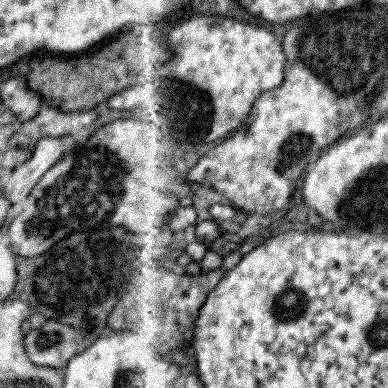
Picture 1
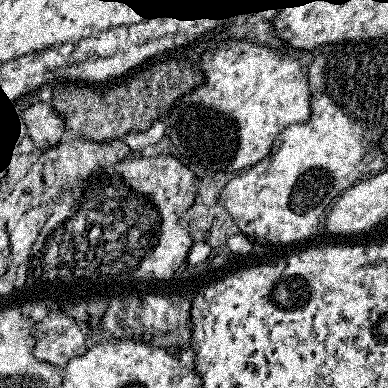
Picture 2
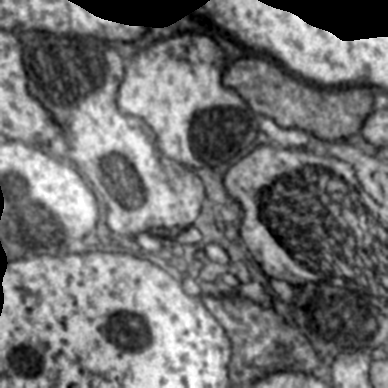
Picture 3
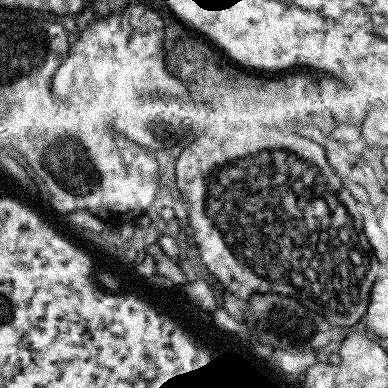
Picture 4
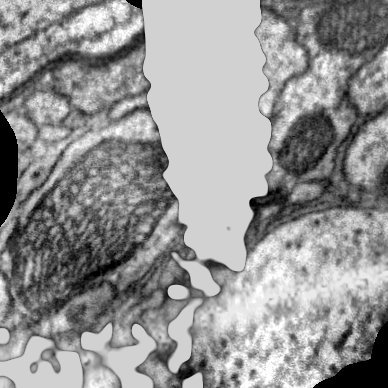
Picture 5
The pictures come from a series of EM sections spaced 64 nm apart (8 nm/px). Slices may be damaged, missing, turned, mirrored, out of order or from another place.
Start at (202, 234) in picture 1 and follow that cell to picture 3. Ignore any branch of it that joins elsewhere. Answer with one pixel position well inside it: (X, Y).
(213, 251)

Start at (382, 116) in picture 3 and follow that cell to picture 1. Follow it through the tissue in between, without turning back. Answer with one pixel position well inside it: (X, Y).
(24, 105)

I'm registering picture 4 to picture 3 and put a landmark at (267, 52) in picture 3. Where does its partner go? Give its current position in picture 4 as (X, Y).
(210, 40)

